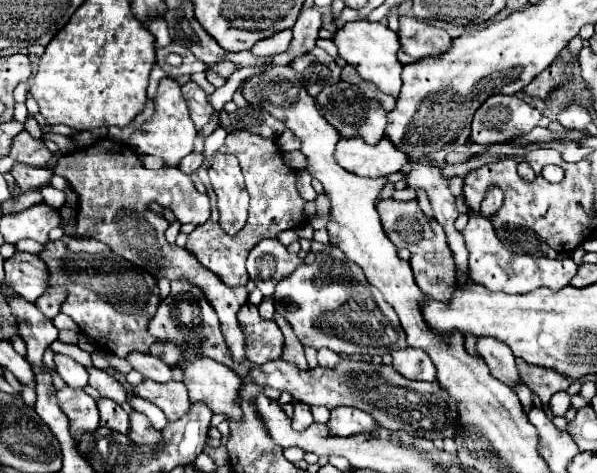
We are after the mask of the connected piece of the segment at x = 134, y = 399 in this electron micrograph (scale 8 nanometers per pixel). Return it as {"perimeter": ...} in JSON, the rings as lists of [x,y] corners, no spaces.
{"perimeter":[[[134,393],[126,394],[126,401],[133,410],[145,414],[153,427],[162,430],[168,423],[165,414],[154,404],[136,396]]]}

